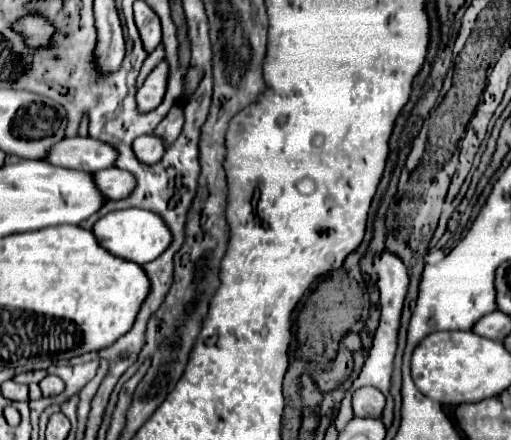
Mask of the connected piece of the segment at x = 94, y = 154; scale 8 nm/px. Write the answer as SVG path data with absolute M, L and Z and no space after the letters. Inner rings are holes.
M70 137L60 141L60 145L56 145L56 149L52 149L46 159L52 165L56 163L60 167L96 173L116 167L118 151L106 141L98 141L92 137Z

